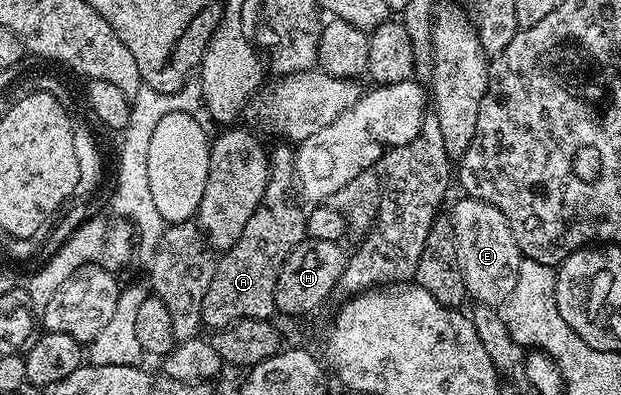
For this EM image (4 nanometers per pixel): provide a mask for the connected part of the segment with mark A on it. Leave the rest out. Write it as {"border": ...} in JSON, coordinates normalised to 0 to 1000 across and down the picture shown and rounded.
{"border":[[[454,367],[435,382],[430,484],[407,547],[401,547],[395,587],[388,587],[378,623],[351,646],[343,711],[337,719],[337,739],[330,739],[330,765],[324,770],[329,828],[367,825],[396,805],[435,808],[444,792],[446,699],[464,648],[494,603],[490,524],[462,494],[467,481],[470,489],[475,461],[475,395],[467,367]]]}

